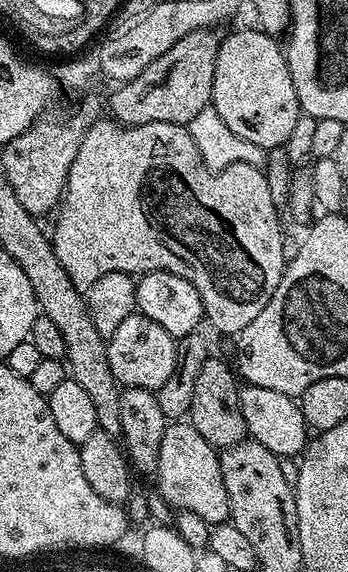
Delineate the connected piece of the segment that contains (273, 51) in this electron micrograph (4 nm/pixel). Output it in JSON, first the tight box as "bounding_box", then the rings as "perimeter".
{"bounding_box":[210,31,302,149],"perimeter":[[[236,31],[233,35],[225,34],[220,40],[218,61],[214,65],[214,85],[212,86],[212,102],[210,106],[230,125],[230,130],[238,133],[245,141],[254,141],[254,145],[271,149],[283,148],[293,132],[294,123],[302,114],[298,93],[294,89],[294,81],[290,77],[288,57],[283,46],[280,47],[275,38],[264,31]]]}

